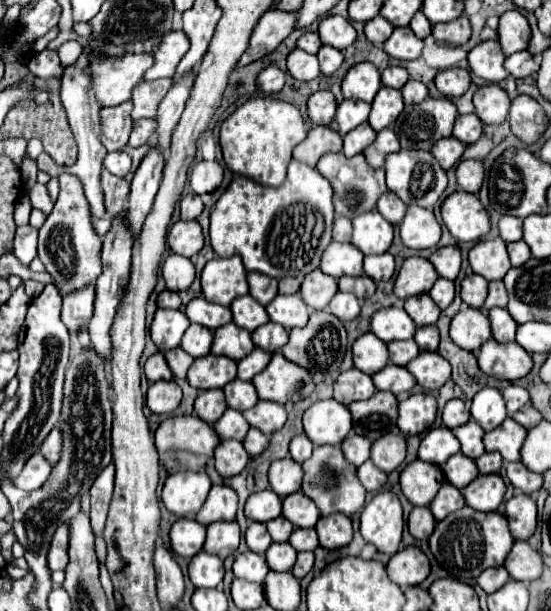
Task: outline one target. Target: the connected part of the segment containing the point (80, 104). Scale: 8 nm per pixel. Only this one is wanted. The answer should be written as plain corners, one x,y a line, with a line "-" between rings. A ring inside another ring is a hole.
80,55
80,59
64,69
64,75
62,75
62,87
60,87
60,99
62,99
62,105
68,113
68,123
72,127
72,133
74,133
74,139
78,143
78,161
70,167
60,167
54,163
54,159
48,155
48,153
40,153
38,157
38,169
48,173
50,177
54,175
62,175
62,173
70,173
70,175
76,175
84,187
84,195
92,207
92,215
94,217
102,217
104,215
104,195
102,195
102,183
100,183
100,171
102,171
102,159
106,155
104,151
104,145
100,143
100,121
98,121
98,111
100,111
100,105
96,103
96,99
92,99
92,91
88,91
88,57
86,55

